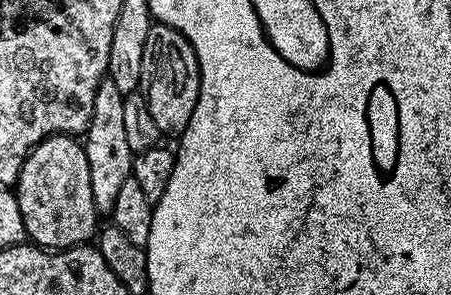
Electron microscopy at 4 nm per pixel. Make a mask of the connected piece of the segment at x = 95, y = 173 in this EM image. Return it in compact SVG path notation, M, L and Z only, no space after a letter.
M105 77L98 85L98 93L94 93L94 111L82 139L86 161L90 161L90 190L94 192L94 205L100 213L112 212L122 185L132 178L134 152L126 141L126 116L122 113L124 97L118 93L114 81Z

